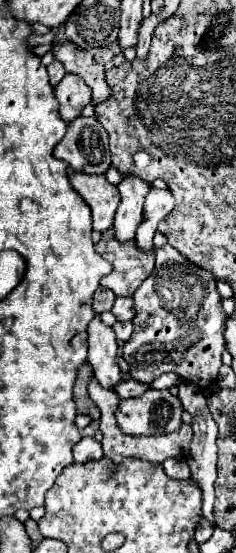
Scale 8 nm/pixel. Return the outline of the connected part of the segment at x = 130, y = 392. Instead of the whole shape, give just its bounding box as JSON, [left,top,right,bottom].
[112,378,150,400]

